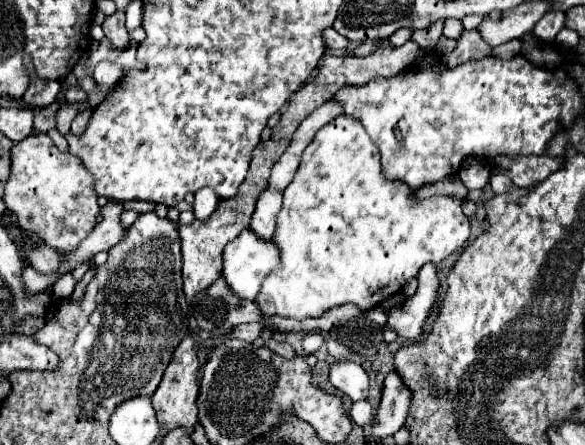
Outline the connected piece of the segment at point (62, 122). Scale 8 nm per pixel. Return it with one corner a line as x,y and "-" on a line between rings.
63,104
63,106
57,110
57,118
55,118
57,124
55,124
55,128
57,128
63,136
67,136
73,118
75,118
77,112
83,110
85,106
87,106
87,104

